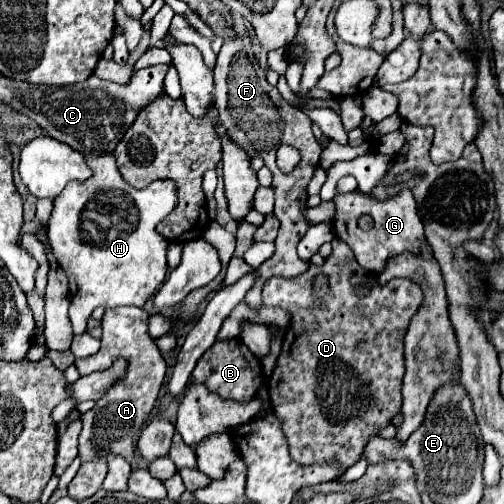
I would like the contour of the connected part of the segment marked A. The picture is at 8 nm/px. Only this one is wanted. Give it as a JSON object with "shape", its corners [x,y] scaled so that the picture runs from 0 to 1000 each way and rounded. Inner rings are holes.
{"shape":[[[234,609],[234,613],[210,613],[202,629],[202,688],[190,704],[179,704],[171,712],[151,712],[147,724],[155,724],[159,744],[179,744],[187,736],[210,736],[222,728],[222,720],[234,708],[250,712],[250,744],[246,752],[230,756],[210,784],[190,796],[190,808],[183,815],[167,819],[167,847],[159,859],[159,915],[175,919],[183,911],[214,911],[214,887],[218,899],[246,907],[254,919],[266,911],[266,867],[274,855],[290,843],[298,815],[306,808],[306,796],[313,788],[313,776],[325,760],[329,724],[325,712],[306,685],[306,677],[294,665],[294,617],[278,609]]]}

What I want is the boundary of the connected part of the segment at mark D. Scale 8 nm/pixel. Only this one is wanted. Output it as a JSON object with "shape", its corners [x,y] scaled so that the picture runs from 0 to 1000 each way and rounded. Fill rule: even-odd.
{"shape":[[[659,474],[659,506],[639,526],[615,522],[603,546],[579,554],[532,554],[520,573],[520,593],[524,605],[552,605],[579,625],[563,665],[563,688],[579,688],[571,700],[552,708],[532,752],[540,819],[552,827],[563,867],[571,871],[575,907],[591,923],[667,919],[679,931],[702,923],[714,911],[730,871],[746,867],[754,851],[770,847],[798,812],[798,748],[806,736],[802,665],[817,625],[833,609],[833,569],[810,554],[778,554],[758,565],[746,546],[730,546],[730,538],[706,522],[698,494],[683,478]],[[635,544],[655,550],[655,577],[639,597],[629,599],[621,585],[621,554]],[[714,562],[738,562],[726,585],[706,577],[706,565],[714,569]],[[603,657],[607,677],[583,677],[591,665],[603,665]],[[714,681],[726,681],[722,696],[710,692]]]}

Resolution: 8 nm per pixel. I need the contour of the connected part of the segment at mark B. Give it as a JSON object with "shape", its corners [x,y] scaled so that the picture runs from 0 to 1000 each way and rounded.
{"shape":[[[448,673],[448,677],[429,677],[425,688],[417,688],[389,720],[381,736],[381,756],[385,760],[405,760],[417,776],[433,780],[440,792],[456,796],[476,796],[492,800],[508,788],[508,780],[520,768],[520,728],[516,712],[476,681],[476,673]]]}

